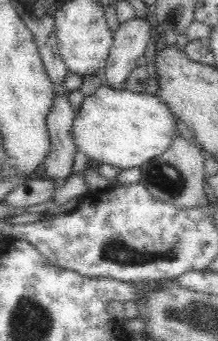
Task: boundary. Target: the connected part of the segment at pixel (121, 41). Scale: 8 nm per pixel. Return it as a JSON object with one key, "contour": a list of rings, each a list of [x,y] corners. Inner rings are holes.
{"contour":[[[135,16],[126,22],[120,23],[112,33],[111,52],[108,56],[103,81],[110,87],[119,90],[125,89],[123,80],[136,67],[135,61],[143,56],[149,42],[152,26],[145,18]]]}

